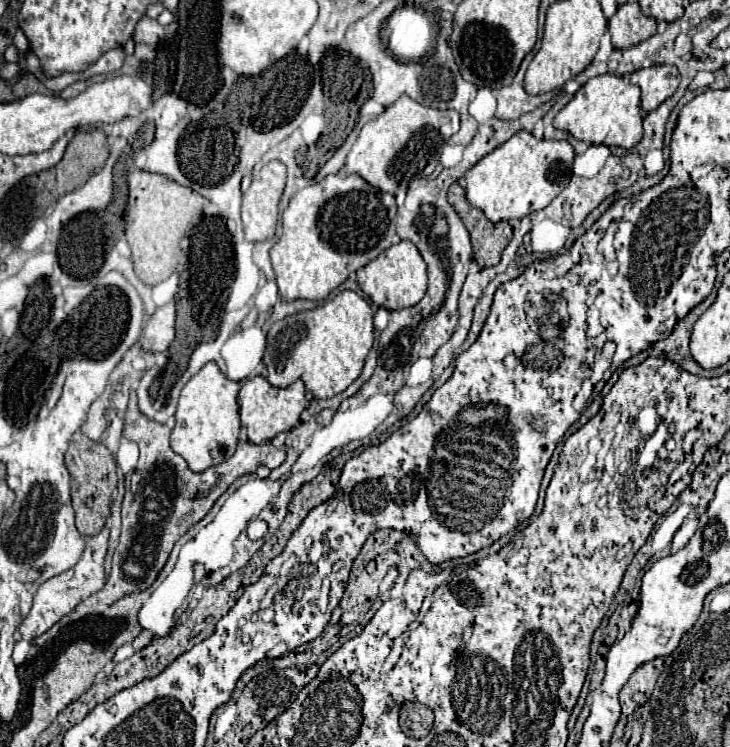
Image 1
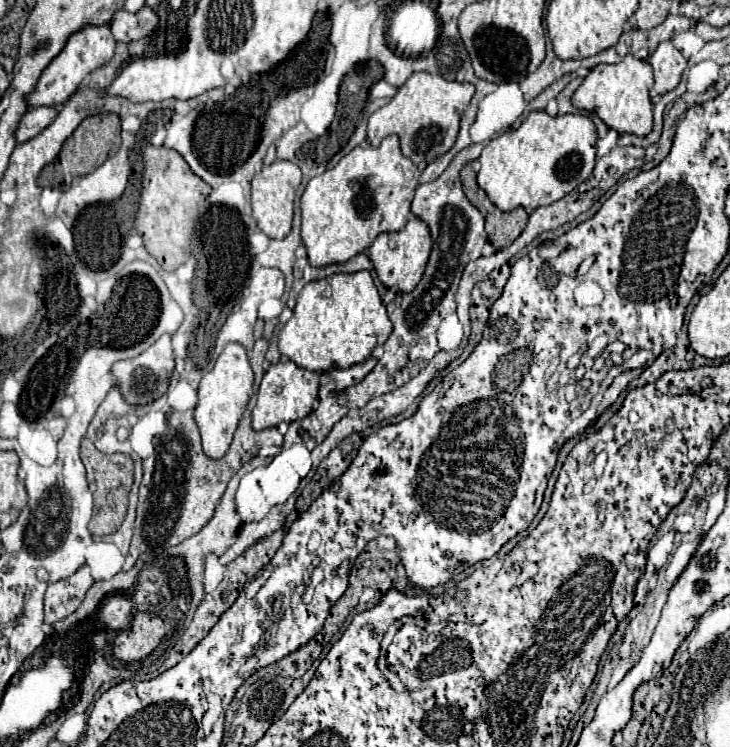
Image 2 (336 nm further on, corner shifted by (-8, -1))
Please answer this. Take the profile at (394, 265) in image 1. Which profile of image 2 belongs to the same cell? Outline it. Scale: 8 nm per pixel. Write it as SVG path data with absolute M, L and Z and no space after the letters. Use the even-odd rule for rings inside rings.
M414 217L408 221L408 225L402 231L378 235L368 249L368 257L374 263L374 271L386 289L410 293L424 275L424 269L426 269L426 263L430 257L430 249L432 249L432 239L430 239L428 225L422 219Z

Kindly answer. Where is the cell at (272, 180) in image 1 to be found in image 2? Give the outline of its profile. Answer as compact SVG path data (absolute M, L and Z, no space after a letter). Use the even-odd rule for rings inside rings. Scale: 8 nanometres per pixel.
M274 161L252 179L252 217L258 223L260 231L272 239L284 239L292 227L294 213L294 193L300 185L300 169L292 161Z

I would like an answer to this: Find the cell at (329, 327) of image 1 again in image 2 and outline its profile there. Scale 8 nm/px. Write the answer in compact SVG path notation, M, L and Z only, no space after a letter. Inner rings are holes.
M358 271L308 283L298 293L292 319L278 333L278 351L298 367L326 373L334 367L348 369L364 363L374 347L386 343L390 333L392 323L380 301L372 275L368 271Z

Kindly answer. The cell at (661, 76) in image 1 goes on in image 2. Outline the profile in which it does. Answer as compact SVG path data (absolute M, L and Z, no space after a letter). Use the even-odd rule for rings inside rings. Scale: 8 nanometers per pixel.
M664 41L658 45L658 49L648 57L648 63L654 69L654 87L652 95L664 95L672 89L678 87L682 81L684 69L686 69L686 59L684 55L672 45L672 41Z

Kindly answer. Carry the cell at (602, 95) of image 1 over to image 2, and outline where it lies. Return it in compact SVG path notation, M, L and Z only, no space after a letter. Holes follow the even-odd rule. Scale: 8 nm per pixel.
M626 55L616 65L596 65L582 85L572 95L572 105L596 113L610 129L622 133L632 133L646 137L652 131L652 103L648 97L650 87L654 85L652 67L648 61L640 61L632 55Z

